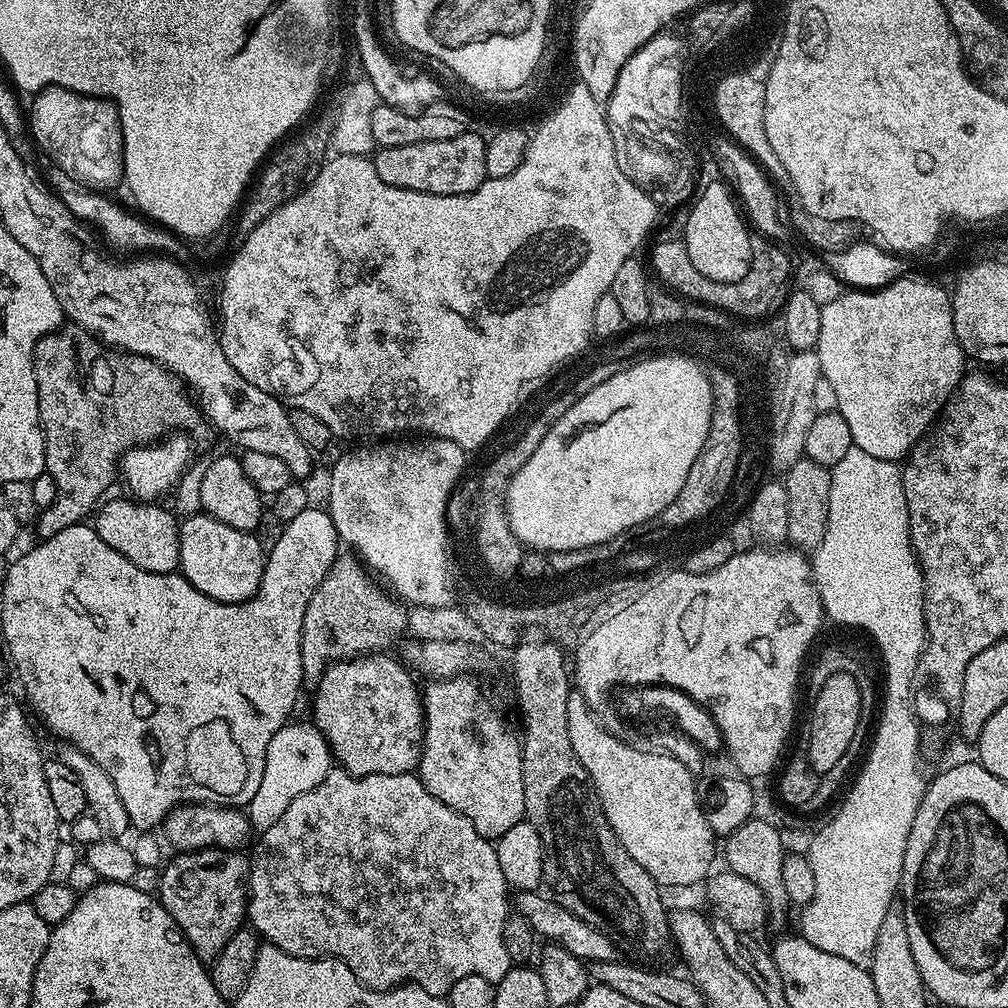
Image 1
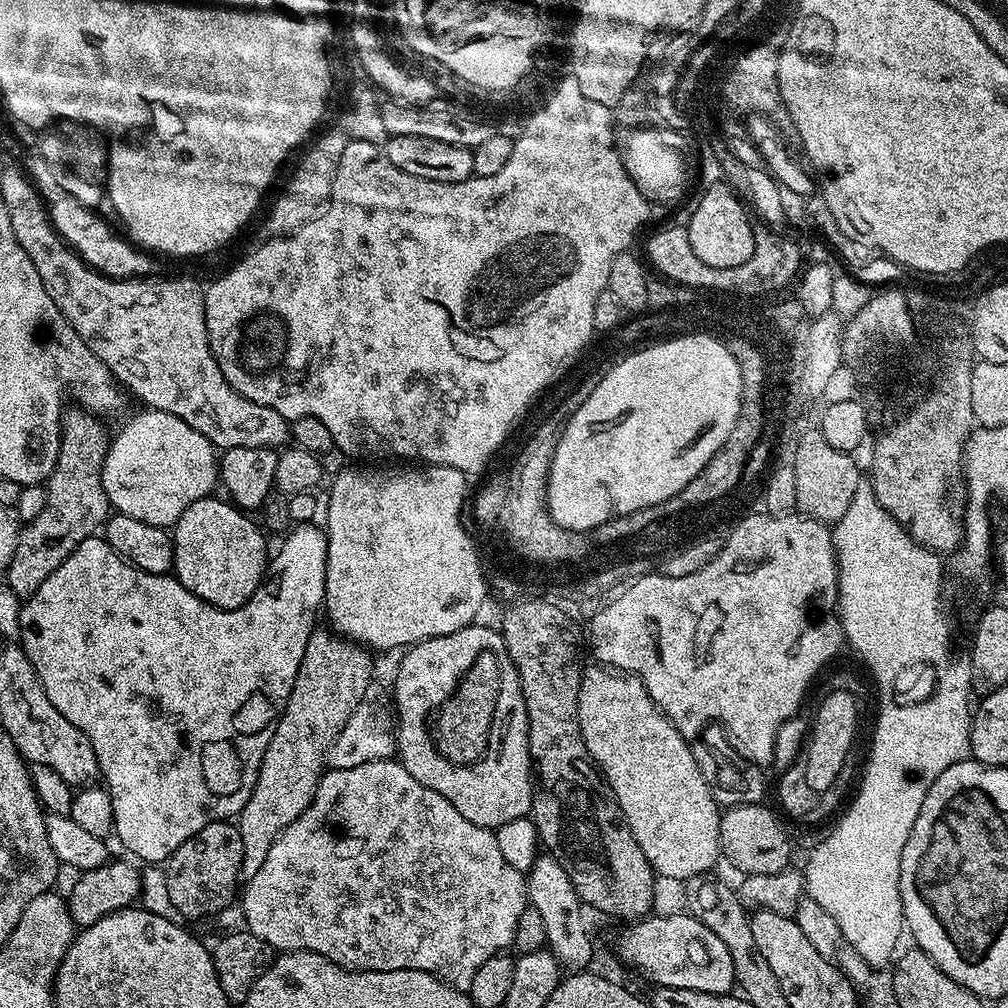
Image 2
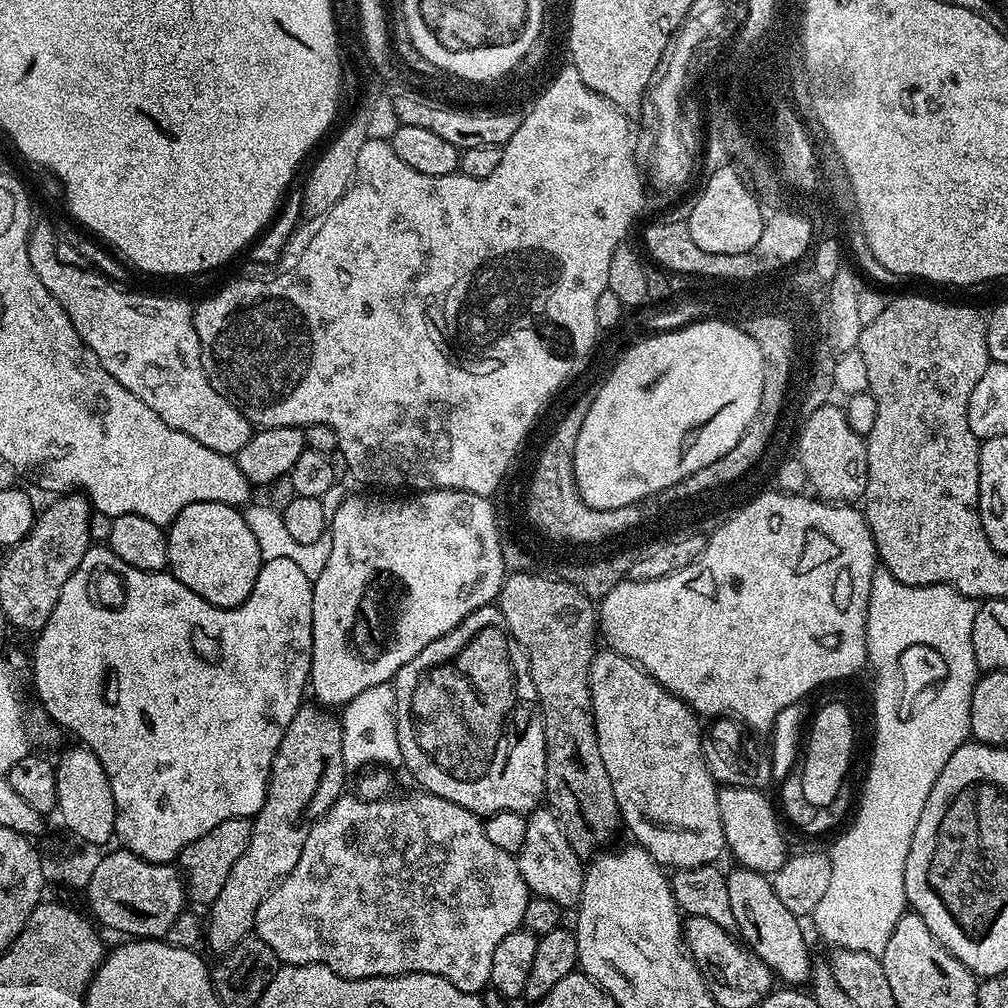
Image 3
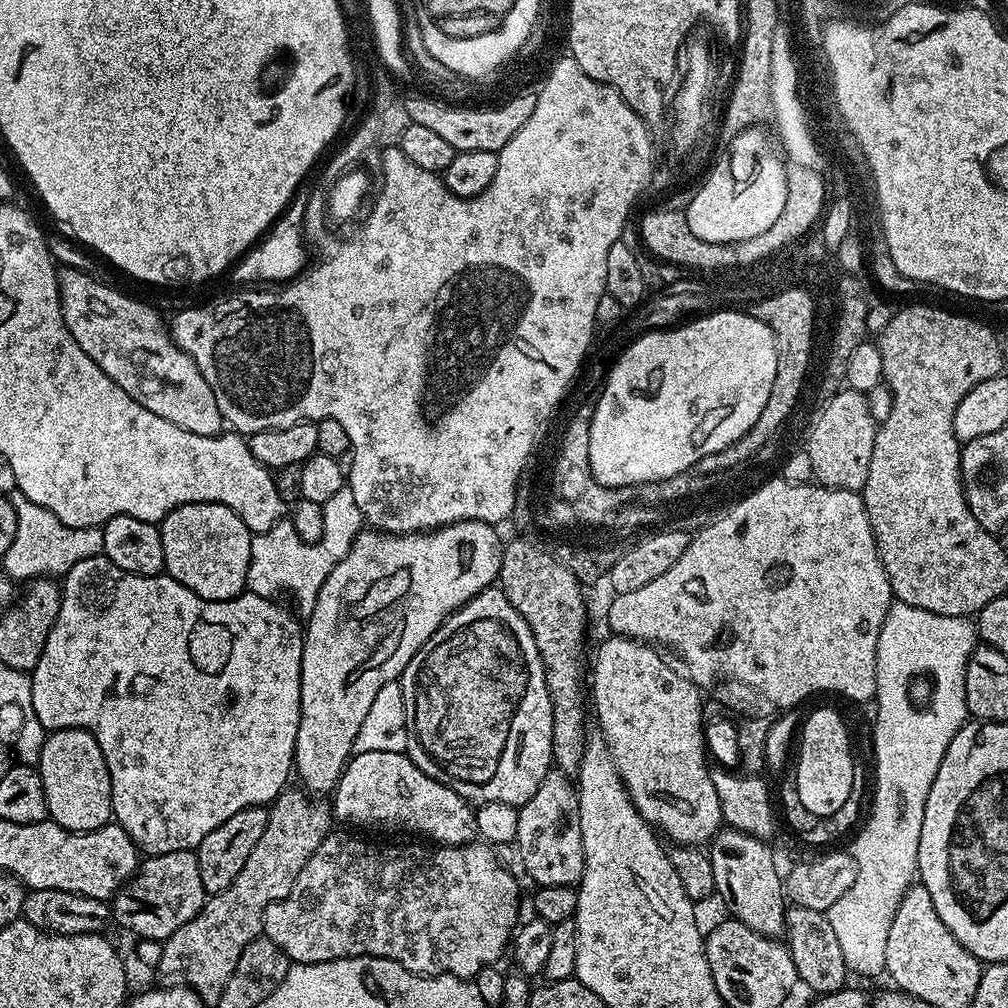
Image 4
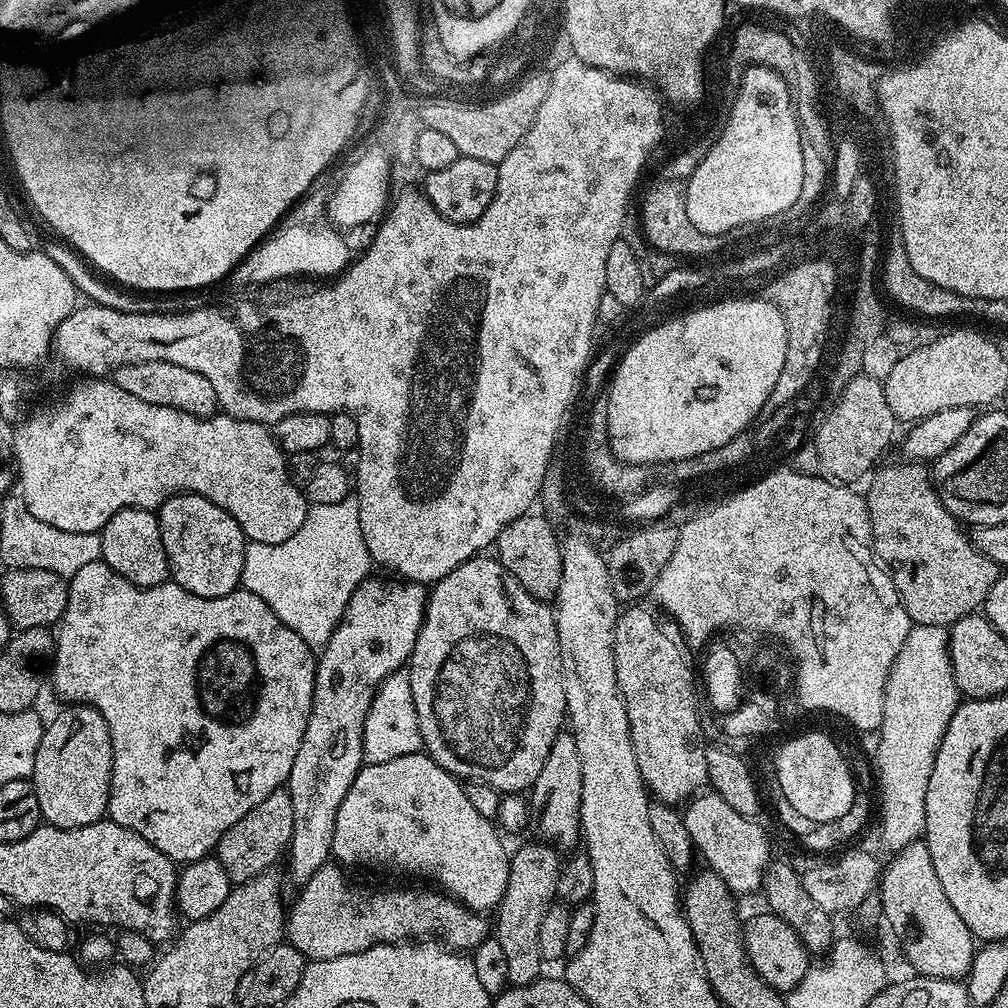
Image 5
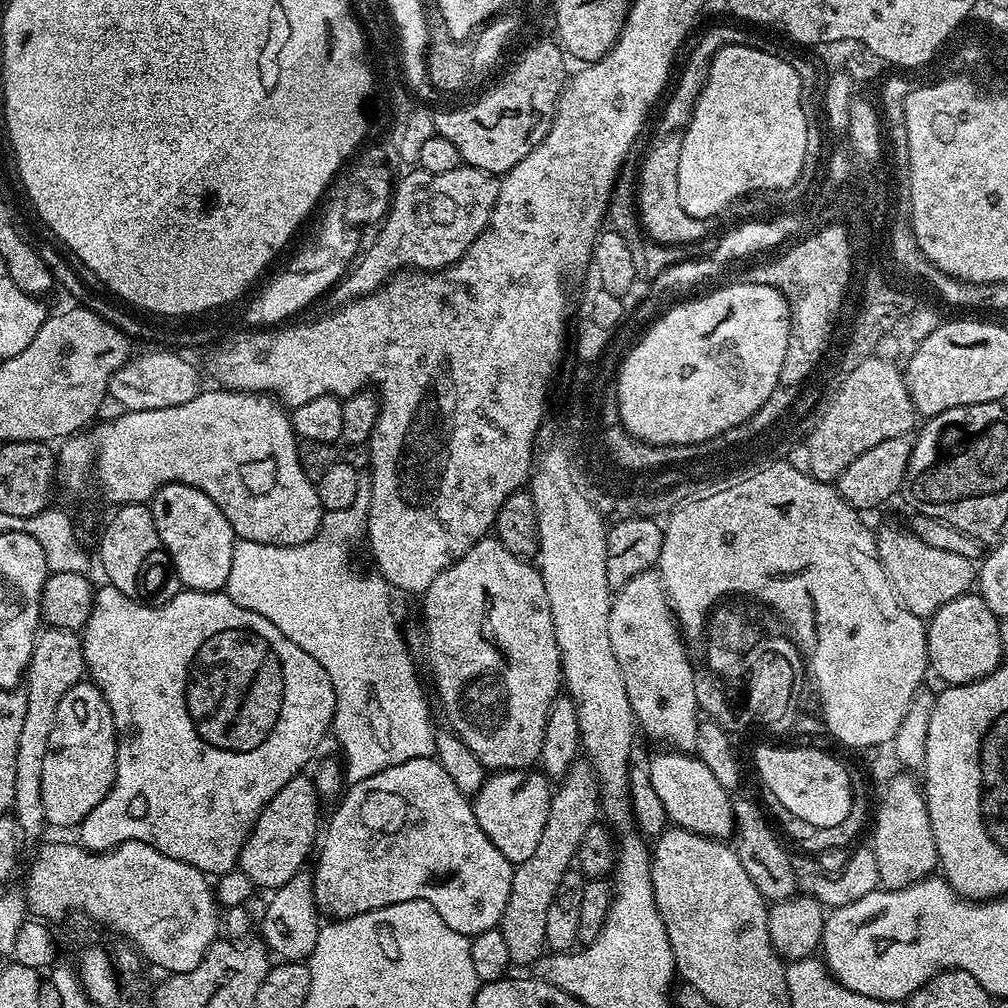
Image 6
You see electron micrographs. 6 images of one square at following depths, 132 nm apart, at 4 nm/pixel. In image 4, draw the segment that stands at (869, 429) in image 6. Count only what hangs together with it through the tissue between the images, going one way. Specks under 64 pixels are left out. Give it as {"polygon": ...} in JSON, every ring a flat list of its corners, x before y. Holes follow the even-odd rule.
{"polygon":[[844,386,833,394,824,407,811,417,811,427,807,429,808,444,806,450,810,454,810,466,814,466,815,483,825,488,841,488,847,492,860,492,866,482,866,474,870,474,870,454,874,454,874,438,878,422,870,414,870,406,865,393,856,392]]}

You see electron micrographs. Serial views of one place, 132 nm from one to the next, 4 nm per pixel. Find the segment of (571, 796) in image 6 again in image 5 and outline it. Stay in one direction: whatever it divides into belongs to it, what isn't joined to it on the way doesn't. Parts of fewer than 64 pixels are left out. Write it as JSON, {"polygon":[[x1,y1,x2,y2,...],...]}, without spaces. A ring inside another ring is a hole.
{"polygon":[[543,842,535,843,511,853,506,894,500,907,494,912,494,939,506,954,509,985,517,988,541,979,542,961,538,950,538,929,542,926,546,910,550,910,550,906,556,900,556,883,562,863,561,857,556,857,559,856,557,849]]}

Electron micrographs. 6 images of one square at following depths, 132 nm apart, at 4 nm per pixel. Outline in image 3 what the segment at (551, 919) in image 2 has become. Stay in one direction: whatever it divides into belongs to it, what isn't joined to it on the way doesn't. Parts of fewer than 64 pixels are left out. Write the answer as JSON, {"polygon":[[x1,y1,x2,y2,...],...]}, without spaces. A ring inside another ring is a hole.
{"polygon":[[541,806,528,816,526,838,515,858,531,895,550,898,550,902,557,904,561,910,575,909,581,903,586,864,570,846,564,827,551,808]]}

